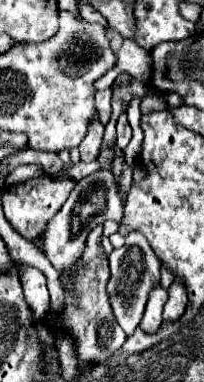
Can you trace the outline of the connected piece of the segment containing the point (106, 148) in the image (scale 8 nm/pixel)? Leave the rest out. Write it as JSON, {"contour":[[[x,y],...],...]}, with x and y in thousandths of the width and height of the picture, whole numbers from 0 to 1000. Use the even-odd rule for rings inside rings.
{"contour":[[[652,204],[627,225],[598,223],[588,215],[564,212],[564,241],[549,251],[549,301],[534,325],[515,330],[515,351],[505,351],[505,372],[495,372],[495,393],[485,393],[485,408],[475,408],[475,424],[485,424],[485,445],[397,466],[358,503],[338,508],[328,529],[309,534],[309,545],[260,565],[260,576],[240,576],[240,586],[221,592],[221,607],[201,607],[191,628],[172,634],[172,644],[191,654],[221,654],[221,670],[240,670],[250,691],[289,707],[289,712],[319,712],[319,707],[358,707],[358,691],[387,681],[397,660],[407,660],[407,639],[417,639],[417,623],[426,613],[475,592],[495,586],[505,576],[544,571],[554,576],[554,555],[603,555],[603,529],[574,508],[574,476],[554,466],[554,450],[534,440],[534,419],[554,419],[554,387],[574,382],[564,366],[569,356],[569,319],[574,309],[593,301],[593,293],[623,288],[637,264],[657,254],[706,257],[716,251],[716,225],[696,215]]]}

